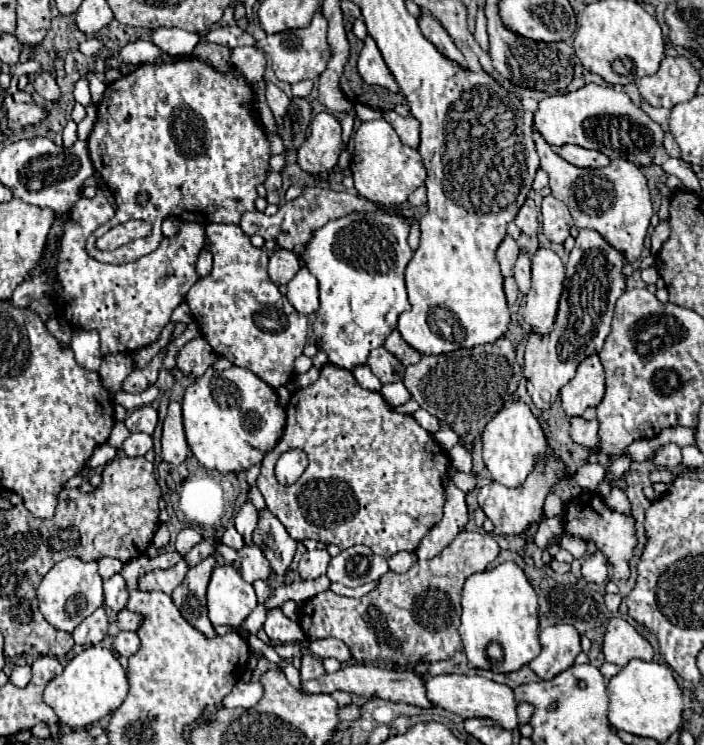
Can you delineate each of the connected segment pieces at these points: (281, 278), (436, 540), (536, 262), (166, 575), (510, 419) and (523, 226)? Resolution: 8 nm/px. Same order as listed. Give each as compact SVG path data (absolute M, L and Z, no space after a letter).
M275 249L275 253L269 257L269 277L275 285L287 285L295 273L301 269L299 257L285 249Z
M449 467L447 473L443 475L443 487L445 487L443 519L421 539L421 543L415 551L419 559L431 559L433 555L441 553L467 523L465 493L455 487L453 475L455 475L453 467Z
M537 247L531 257L533 263L533 287L527 295L525 319L531 329L545 335L551 331L553 319L557 315L559 295L563 291L565 265L553 249Z
M181 559L177 565L165 569L165 571L151 571L149 575L141 577L141 587L163 591L163 593L171 595L173 589L177 585L181 585L181 581L187 575L187 571L189 571L189 565L187 565L185 559Z
M513 403L499 411L483 431L483 461L491 473L491 479L505 487L521 487L533 473L539 457L547 457L549 445L539 421L533 417L525 403Z
M527 199L527 201L525 201L525 205L521 207L521 211L517 213L517 219L515 219L517 227L521 229L521 233L531 235L531 237L537 233L537 229L539 229L537 215L539 215L539 207L535 205L535 201L533 201L533 199Z

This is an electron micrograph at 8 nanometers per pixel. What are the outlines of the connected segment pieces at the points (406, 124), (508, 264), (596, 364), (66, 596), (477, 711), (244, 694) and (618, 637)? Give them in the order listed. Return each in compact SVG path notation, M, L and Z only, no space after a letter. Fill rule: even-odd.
M393 109L391 111L383 111L383 119L393 125L393 129L397 131L397 135L401 137L401 141L405 145L419 147L419 123L417 123L417 119L401 117Z
M505 237L505 241L503 241L503 243L499 245L499 249L497 249L497 261L499 261L499 265L501 265L503 277L511 277L511 275L513 275L513 265L515 265L519 253L521 253L521 251L519 251L517 241L513 241L511 237Z
M591 355L577 367L577 375L561 387L563 411L579 417L587 407L597 407L605 393L605 373L597 355Z
M71 557L59 561L41 581L37 589L39 609L53 627L71 633L87 615L103 605L103 581L97 571L97 561L81 561L81 557Z
M439 675L439 677L429 677L425 681L425 687L427 687L427 695L429 695L429 701L433 705L439 705L451 713L457 713L465 719L471 719L471 717L489 717L493 721L497 721L503 729L519 729L519 717L517 717L517 699L515 699L515 693L511 687L507 685L501 685L501 683L495 683L495 681L489 681L485 677L479 677L479 675Z
M235 685L233 687L233 703L235 705L229 705L229 697L223 699L223 705L225 707L255 707L263 697L263 685Z
M615 617L609 621L603 637L603 655L607 663L625 667L631 659L651 661L653 647L623 617Z

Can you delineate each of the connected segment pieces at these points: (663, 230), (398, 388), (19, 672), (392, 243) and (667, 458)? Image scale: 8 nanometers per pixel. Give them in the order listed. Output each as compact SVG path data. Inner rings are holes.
M669 219L659 221L659 225L657 225L657 227L653 229L653 233L651 233L651 255L653 255L653 257L657 257L657 255L659 255L659 251L661 251L661 247L663 247L663 243L669 239L669 235L671 235Z
M399 381L399 383L383 385L381 395L383 395L383 397L385 397L385 401L387 401L389 405L393 405L393 407L403 405L403 403L407 403L407 401L411 399L411 393L407 391L407 387L405 387L401 381Z
M31 665L25 667L13 667L13 673L9 677L9 681L17 687L25 687L31 681Z
M365 211L349 213L341 219L329 221L319 231L315 231L309 247L303 253L303 263L309 273L319 281L321 307L317 309L317 319L313 323L313 335L321 341L321 349L327 353L329 361L343 369L353 369L367 363L369 351L381 347L387 335L397 327L397 317L409 311L403 271L413 251L407 243L409 221L403 215L389 211Z
M675 443L661 445L659 449L655 449L651 463L663 465L663 467L677 467L681 463L681 449Z

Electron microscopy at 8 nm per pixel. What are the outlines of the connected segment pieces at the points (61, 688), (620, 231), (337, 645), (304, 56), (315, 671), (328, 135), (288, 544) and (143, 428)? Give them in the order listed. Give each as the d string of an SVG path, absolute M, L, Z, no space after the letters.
M97 645L75 655L67 663L63 673L49 681L43 699L47 705L51 705L63 725L69 725L71 729L81 729L113 713L123 703L127 689L127 675L119 665L117 655L111 649Z
M533 131L533 139L537 145L537 153L541 159L541 169L549 175L549 187L553 195L557 195L571 211L571 217L579 229L595 229L599 231L613 247L625 251L625 259L633 263L643 249L643 241L647 235L647 227L653 215L651 207L651 191L647 179L639 165L627 159L613 159L607 167L601 169L579 169L565 159L561 159L537 131Z
M317 639L317 641L311 641L309 651L315 653L317 657L321 657L321 659L327 659L327 657L335 657L339 661L351 661L353 659L351 649L341 639Z
M317 13L309 27L267 35L263 41L257 43L257 47L261 47L271 57L273 71L275 71L279 81L285 81L285 83L293 85L293 83L303 81L303 79L317 79L325 71L327 61L329 61L327 19L321 13Z
M303 655L301 659L301 677L303 679L319 679L325 673L323 661L317 659L315 655Z
M323 111L317 113L311 121L311 135L299 147L299 167L305 173L319 175L329 173L337 165L337 157L341 151L341 125L339 121Z
M263 509L259 513L259 523L253 531L253 545L263 551L265 559L271 565L271 571L277 577L285 577L289 573L297 543L289 537L281 521L269 509Z
M153 405L139 407L139 409L129 413L129 417L125 419L125 425L131 433L141 431L141 433L151 435L155 431L155 425L157 425L157 409Z

